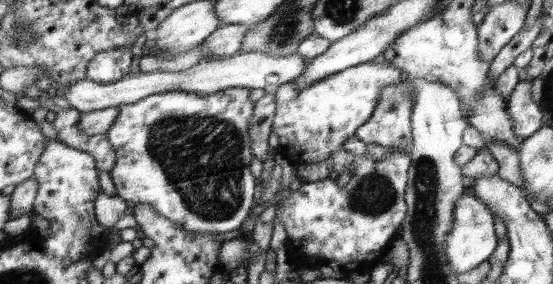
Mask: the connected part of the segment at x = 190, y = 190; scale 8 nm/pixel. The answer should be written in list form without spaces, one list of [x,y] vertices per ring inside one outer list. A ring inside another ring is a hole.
[[[229,88],[211,95],[181,90],[154,93],[137,103],[118,106],[115,121],[106,138],[115,149],[118,162],[111,170],[116,197],[129,203],[147,203],[159,215],[177,223],[187,233],[221,234],[241,227],[255,205],[257,178],[251,175],[251,121],[255,103],[247,88]]]

